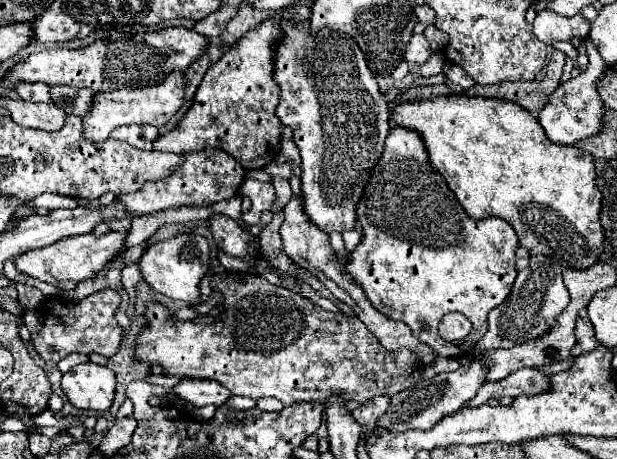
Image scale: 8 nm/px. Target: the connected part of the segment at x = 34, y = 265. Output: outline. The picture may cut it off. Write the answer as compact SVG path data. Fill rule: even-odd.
M109 231L101 237L93 235L93 233L87 233L87 235L73 235L73 237L65 237L49 247L43 247L43 249L33 249L29 253L23 253L17 261L17 271L19 273L25 273L25 275L31 275L39 281L47 281L55 287L59 285L65 285L65 283L71 283L77 285L81 281L87 281L87 279L95 279L99 275L99 271L105 269L105 265L109 261L113 261L121 251L123 251L123 245L125 245L125 239L127 239L127 233L129 231Z

